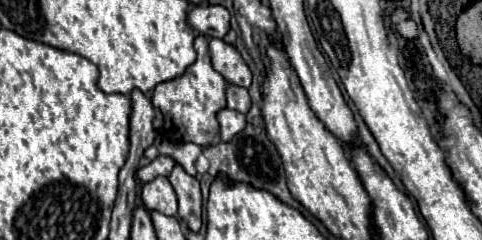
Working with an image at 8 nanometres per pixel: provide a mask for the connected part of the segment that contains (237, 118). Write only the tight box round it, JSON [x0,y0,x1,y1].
[218,108,246,142]

